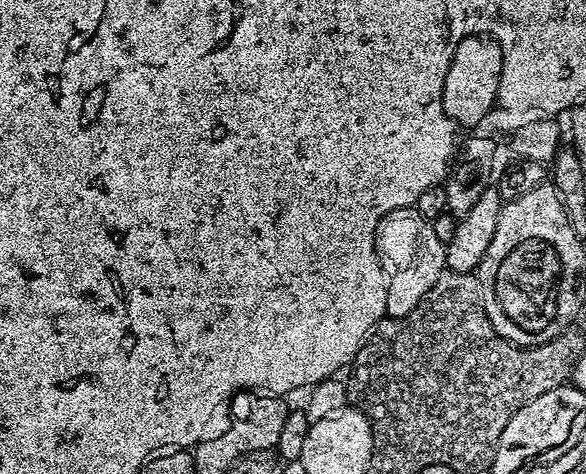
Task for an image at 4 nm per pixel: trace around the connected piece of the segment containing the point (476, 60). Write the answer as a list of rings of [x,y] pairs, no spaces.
[[[475,36],[460,40],[456,52],[452,56],[452,64],[448,68],[448,76],[444,80],[444,92],[442,93],[442,107],[444,112],[459,127],[478,126],[490,114],[490,109],[495,109],[498,101],[498,89],[502,76],[498,69],[502,65],[502,49],[500,44],[489,36]]]

